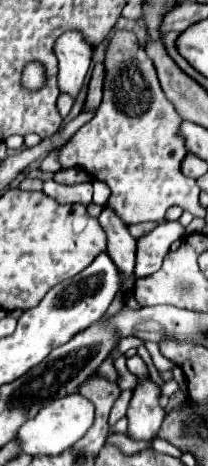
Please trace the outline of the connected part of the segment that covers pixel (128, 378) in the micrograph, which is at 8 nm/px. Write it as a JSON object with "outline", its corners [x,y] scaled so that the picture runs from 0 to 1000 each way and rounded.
{"outline":[[[572,762],[563,770],[553,770],[553,792],[563,792],[563,826],[572,826],[572,835],[582,839],[601,839],[601,835],[639,835],[649,826],[659,826],[659,809],[611,792],[611,783],[601,783],[601,762]]]}

